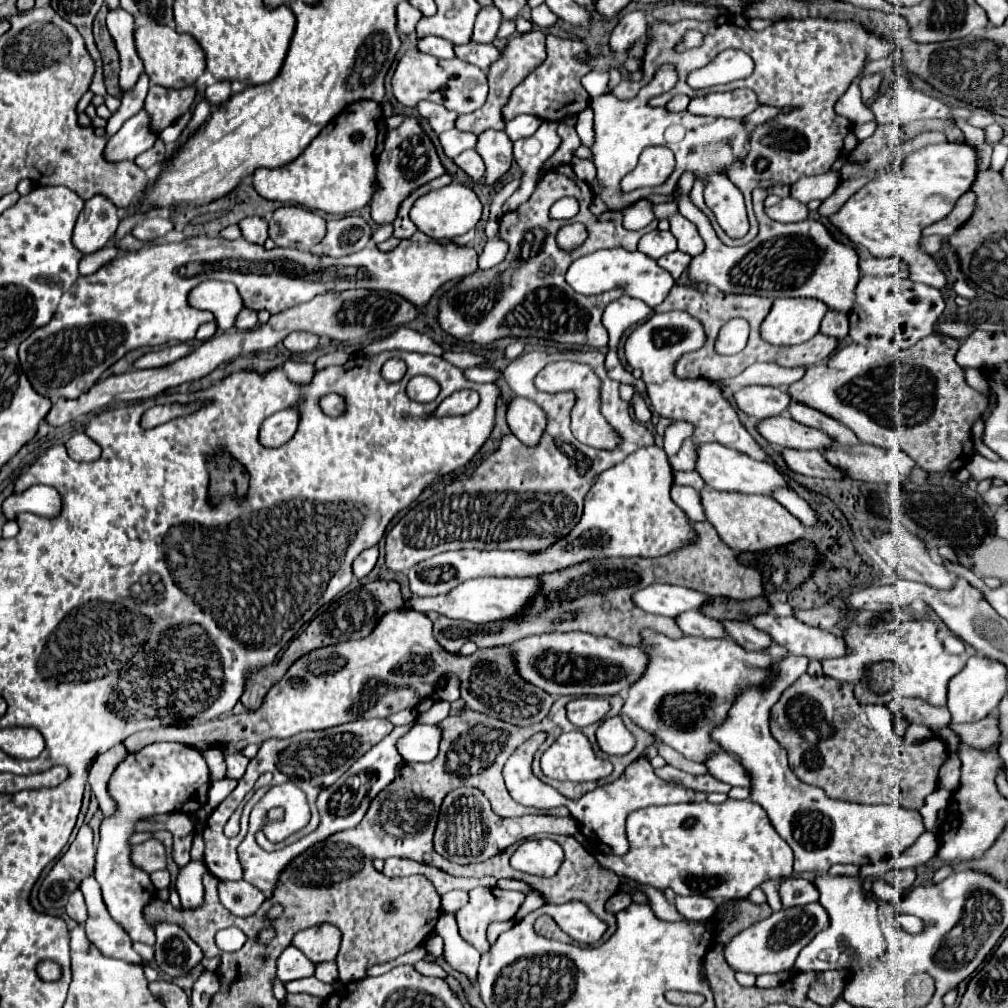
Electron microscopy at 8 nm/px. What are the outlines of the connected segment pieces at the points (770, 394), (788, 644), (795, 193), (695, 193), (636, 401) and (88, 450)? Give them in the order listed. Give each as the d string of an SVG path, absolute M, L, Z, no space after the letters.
M744 386L734 392L734 402L742 412L748 414L748 418L758 422L770 416L778 416L790 404L790 396L784 388Z
M772 612L756 614L750 618L750 624L766 634L772 636L772 640L780 646L784 646L790 654L806 656L814 660L824 658L838 658L846 654L844 640L840 636L834 636L832 632L812 628L794 616L774 616Z
M826 172L814 178L800 178L794 186L790 186L790 196L796 198L798 202L810 202L812 198L826 200L838 186L840 174L838 172Z
M694 182L694 186L692 186L692 190L690 190L690 198L692 198L692 202L712 220L714 216L712 216L712 212L706 208L706 204L704 204L704 188L706 188L706 182Z
M636 392L636 394L632 396L630 404L634 406L634 412L636 412L638 422L646 422L646 420L650 420L650 408L648 408L646 398L644 398L644 394L642 394L642 392Z
M76 434L66 442L70 458L76 462L94 462L100 458L100 446L86 434Z

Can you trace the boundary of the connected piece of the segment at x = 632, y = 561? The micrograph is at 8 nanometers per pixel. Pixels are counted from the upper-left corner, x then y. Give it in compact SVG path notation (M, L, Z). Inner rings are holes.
M690 520L690 526L696 534L694 542L662 558L598 558L568 566L566 570L538 576L538 580L542 582L542 590L538 590L538 594L534 594L534 598L528 602L526 610L522 610L522 614L518 614L518 618L512 618L510 622L490 622L488 626L474 626L466 620L450 620L446 616L440 616L438 612L426 612L426 616L434 624L434 638L448 654L456 654L470 638L480 648L494 648L512 644L514 640L528 636L528 630L530 634L580 630L596 636L610 636L628 646L638 646L640 630L644 628L652 628L668 638L682 636L674 618L648 614L632 604L630 596L652 582L688 586L698 592L726 596L732 600L762 596L764 588L758 568L742 566L736 560L736 554L718 538L716 530L708 522ZM562 614L578 614L578 618L568 618L566 622L562 622Z

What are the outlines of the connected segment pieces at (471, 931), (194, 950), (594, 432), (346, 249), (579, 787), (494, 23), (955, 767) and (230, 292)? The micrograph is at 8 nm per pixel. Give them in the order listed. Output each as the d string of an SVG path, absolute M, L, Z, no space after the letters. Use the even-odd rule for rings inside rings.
M474 888L468 892L470 902L456 912L460 936L480 954L490 950L486 928L494 920L510 920L524 902L522 892L506 892L498 888Z
M158 922L156 926L156 964L168 976L182 976L202 960L202 950L194 940L172 922Z
M552 362L544 366L536 376L536 386L544 392L574 392L576 403L571 411L571 431L574 437L582 444L598 446L598 448L612 448L618 438L610 424L598 410L598 394L600 394L600 378L594 374L592 366L582 362Z
M360 216L334 218L328 222L328 232L320 244L312 248L318 256L346 256L368 246L372 240L370 224Z
M560 782L560 792L566 794L566 798L580 798L582 794L586 794L586 784L568 784L568 782Z
M490 6L490 8L482 8L476 16L476 24L474 24L474 34L472 34L472 42L494 42L498 26L500 26L502 18L500 12Z
M950 754L948 760L942 764L938 774L938 788L954 792L960 782L960 760L956 754Z
M208 280L198 284L190 292L188 302L196 310L210 310L216 316L216 326L220 330L230 330L234 326L236 314L244 308L240 294L232 282L222 280Z

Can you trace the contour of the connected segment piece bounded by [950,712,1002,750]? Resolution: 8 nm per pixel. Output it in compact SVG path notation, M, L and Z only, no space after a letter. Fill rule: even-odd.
M994 712L976 724L960 724L960 726L950 724L950 728L956 734L960 734L966 746L976 750L988 750L1002 738L998 730L998 718L994 718Z

